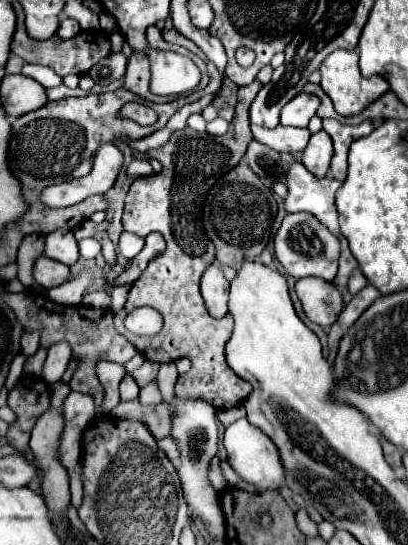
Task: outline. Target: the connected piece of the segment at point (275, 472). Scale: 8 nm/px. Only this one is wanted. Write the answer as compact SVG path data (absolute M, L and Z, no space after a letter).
M246 419L234 421L224 431L224 447L228 453L230 467L238 473L238 477L246 483L250 483L256 491L268 491L268 489L280 489L284 485L284 465L280 461L280 451L274 445L270 437L266 437L260 429L250 425Z

